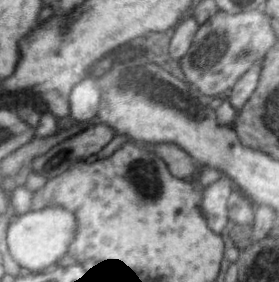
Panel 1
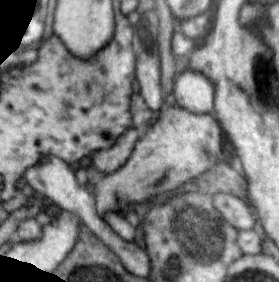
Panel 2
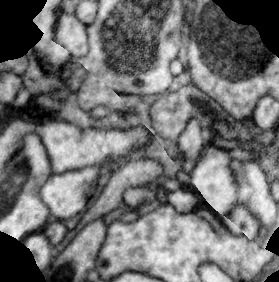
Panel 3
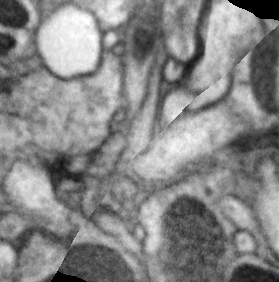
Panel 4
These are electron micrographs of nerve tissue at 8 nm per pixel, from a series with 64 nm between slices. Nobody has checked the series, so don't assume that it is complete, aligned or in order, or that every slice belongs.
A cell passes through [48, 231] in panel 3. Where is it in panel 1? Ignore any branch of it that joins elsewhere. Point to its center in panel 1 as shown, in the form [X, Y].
[47, 127]

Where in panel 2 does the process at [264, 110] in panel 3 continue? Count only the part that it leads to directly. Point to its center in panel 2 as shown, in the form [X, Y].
[29, 228]

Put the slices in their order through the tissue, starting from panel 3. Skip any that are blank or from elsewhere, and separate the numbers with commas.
3, 4, 2, 1

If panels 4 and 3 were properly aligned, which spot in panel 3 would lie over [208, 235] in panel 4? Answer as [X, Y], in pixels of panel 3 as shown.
[116, 33]

